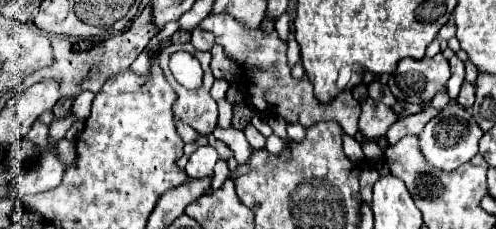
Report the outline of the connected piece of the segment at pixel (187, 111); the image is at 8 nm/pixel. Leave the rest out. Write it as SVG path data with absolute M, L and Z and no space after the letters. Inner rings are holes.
M173 44L173 46L165 48L161 52L161 56L159 56L159 64L161 64L161 68L163 68L169 84L177 92L177 102L175 102L175 108L173 108L175 118L181 120L181 122L185 122L185 124L189 124L201 136L209 136L217 128L217 104L215 104L215 100L209 94L215 78L211 74L209 62L211 62L211 54L195 50L193 44ZM177 50L193 54L199 60L199 64L203 66L205 74L203 74L203 86L201 88L187 90L181 84L177 84L177 80L173 78L173 74L169 70L169 56L173 52L177 52Z

